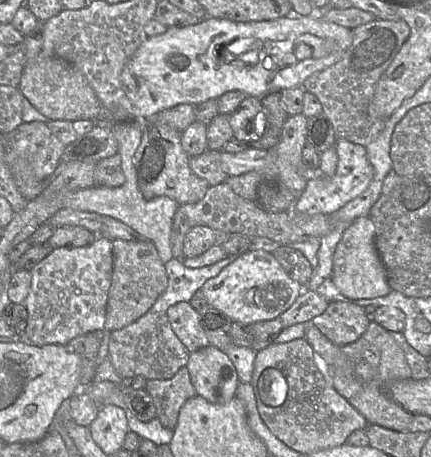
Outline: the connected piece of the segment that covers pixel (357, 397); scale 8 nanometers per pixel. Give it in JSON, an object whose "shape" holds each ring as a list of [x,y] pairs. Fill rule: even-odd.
{"shape":[[[312,320],[305,324],[308,325],[304,338],[327,362],[333,388],[365,417],[368,424],[398,432],[408,431],[413,414],[393,401],[386,392],[389,383],[411,378],[405,354],[392,336],[394,332],[386,330],[373,320],[356,341],[338,346],[323,335]]]}

